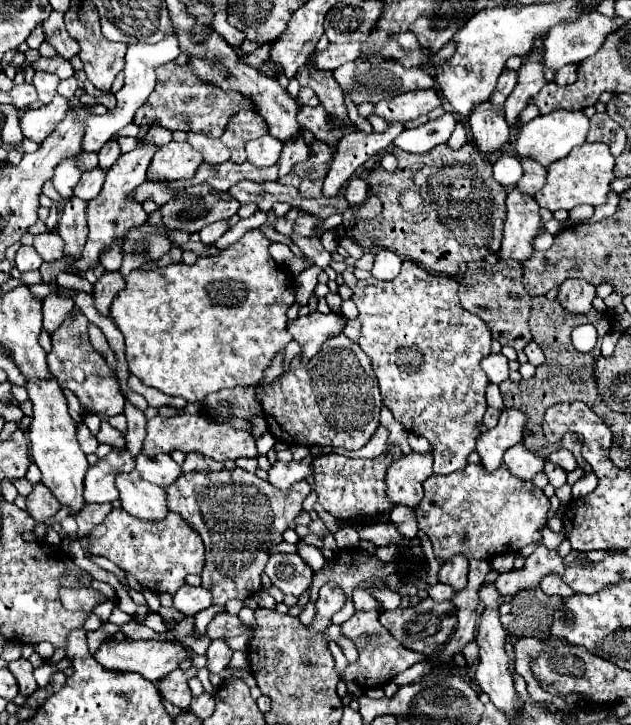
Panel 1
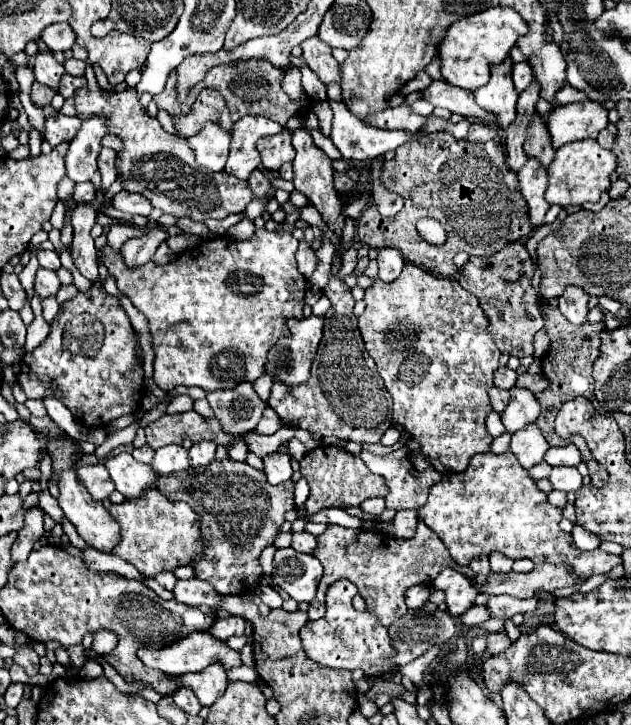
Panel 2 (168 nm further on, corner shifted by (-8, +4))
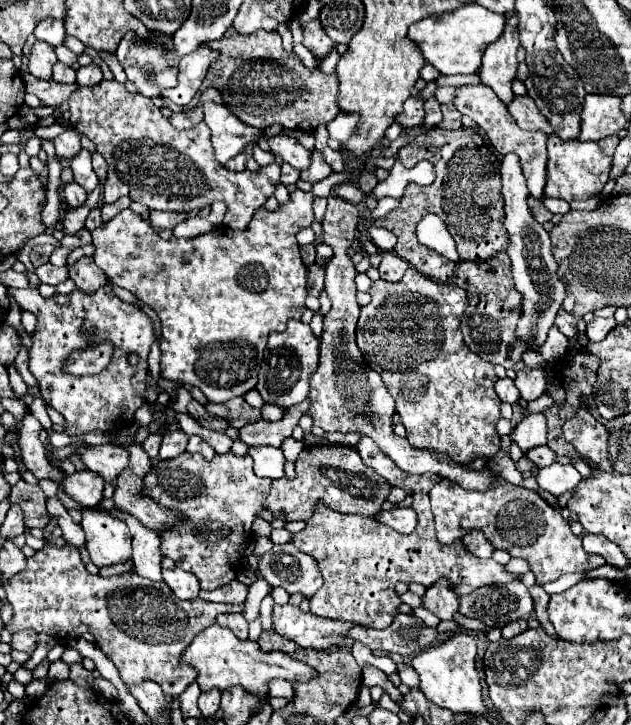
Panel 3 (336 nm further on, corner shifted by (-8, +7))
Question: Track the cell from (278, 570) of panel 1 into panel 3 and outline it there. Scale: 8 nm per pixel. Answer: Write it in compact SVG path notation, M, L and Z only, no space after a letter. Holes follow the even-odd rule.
M273 546L259 558L259 572L271 586L281 586L289 594L303 594L311 598L323 584L317 560L301 550L287 546Z

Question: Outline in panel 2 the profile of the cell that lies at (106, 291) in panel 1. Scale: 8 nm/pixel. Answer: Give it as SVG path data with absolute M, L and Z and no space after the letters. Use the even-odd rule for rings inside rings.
M155 225L149 229L147 235L143 237L137 237L137 239L129 239L123 247L121 247L121 253L123 253L123 259L129 267L137 267L137 265L145 265L147 261L151 261L153 253L157 251L157 247L167 241L169 233L165 231L163 225Z

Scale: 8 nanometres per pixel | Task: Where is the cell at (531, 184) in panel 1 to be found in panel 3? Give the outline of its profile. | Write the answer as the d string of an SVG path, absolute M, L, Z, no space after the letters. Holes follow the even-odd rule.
M515 96L513 104L509 104L507 108L509 108L509 114L513 116L513 120L517 122L519 128L531 130L531 132L541 130L547 136L555 134L549 120L545 120L545 116L541 116L541 110L537 108L537 104L529 96Z

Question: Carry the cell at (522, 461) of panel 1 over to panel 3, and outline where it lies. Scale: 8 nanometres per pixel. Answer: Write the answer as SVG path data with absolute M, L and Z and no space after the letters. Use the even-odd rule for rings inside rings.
M529 414L525 416L513 430L511 440L523 450L529 452L531 448L547 444L547 426L543 414Z

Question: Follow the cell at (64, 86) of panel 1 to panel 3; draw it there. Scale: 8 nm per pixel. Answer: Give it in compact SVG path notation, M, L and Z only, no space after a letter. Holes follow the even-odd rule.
M57 62L53 66L53 80L61 82L61 84L73 84L75 82L75 70L71 66L67 66L67 64Z

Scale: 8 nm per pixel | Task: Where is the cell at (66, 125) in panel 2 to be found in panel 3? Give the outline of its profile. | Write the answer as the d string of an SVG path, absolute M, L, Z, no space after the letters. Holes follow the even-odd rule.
M63 124L63 132L53 140L57 156L73 158L81 150L81 132L73 124Z

